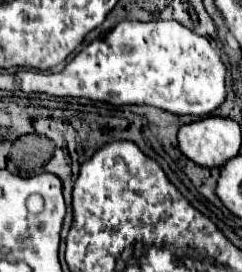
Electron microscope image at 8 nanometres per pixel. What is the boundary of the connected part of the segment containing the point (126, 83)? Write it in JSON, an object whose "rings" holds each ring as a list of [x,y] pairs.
{"rings":[[[123,20],[109,34],[95,38],[61,72],[17,72],[23,92],[81,96],[121,104],[147,104],[173,114],[207,116],[225,102],[225,74],[219,52],[205,36],[171,20]]]}

